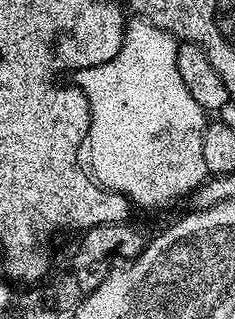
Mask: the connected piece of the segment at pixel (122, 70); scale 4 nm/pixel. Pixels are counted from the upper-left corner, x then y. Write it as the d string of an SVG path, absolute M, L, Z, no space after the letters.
M135 17L132 20L132 23L130 20L126 24L121 49L112 59L100 62L98 65L84 66L78 72L80 75L79 79L77 79L77 86L82 89L83 94L87 97L87 104L91 107L91 130L89 132L91 167L89 163L89 171L100 187L105 187L108 191L115 191L118 195L124 195L136 208L167 207L170 203L175 203L178 199L185 198L186 195L188 198L208 178L209 172L205 165L205 156L201 154L201 145L203 144L203 131L207 128L209 119L201 109L201 105L197 105L197 101L193 101L193 96L190 95L189 89L185 89L185 81L181 81L181 72L177 70L179 43L175 36L170 35L167 31L157 29L157 25L147 22L146 19Z

